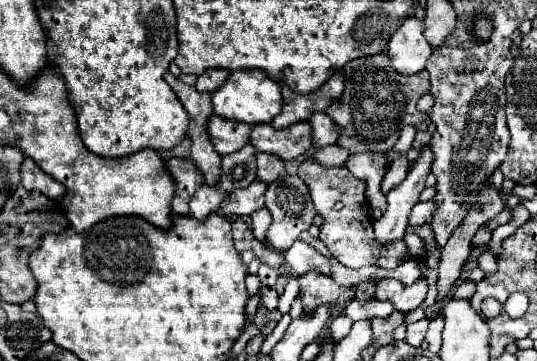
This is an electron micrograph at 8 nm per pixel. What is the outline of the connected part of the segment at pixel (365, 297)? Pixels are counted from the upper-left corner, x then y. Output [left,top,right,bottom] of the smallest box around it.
[356,281,376,303]

